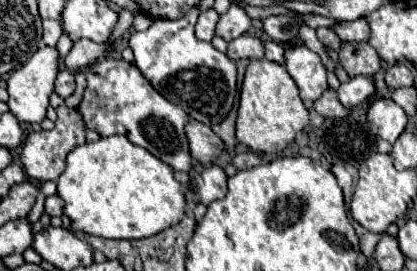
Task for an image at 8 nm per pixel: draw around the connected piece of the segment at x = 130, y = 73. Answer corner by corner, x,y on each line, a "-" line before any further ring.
102,57
88,67
86,81
88,87
84,91
84,99
78,105
78,111
82,113
88,129
94,129
96,133
100,133
100,137
122,133
134,145
148,149
152,155
168,163
174,171
190,171
192,157
184,133
188,115
178,105
166,101
152,87
152,83
148,83
148,79
140,75
140,69
134,63
114,57

